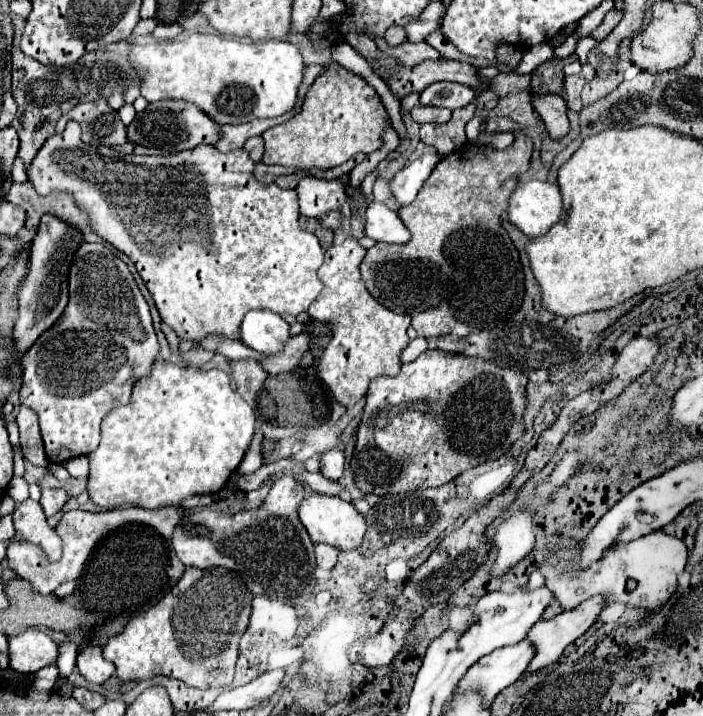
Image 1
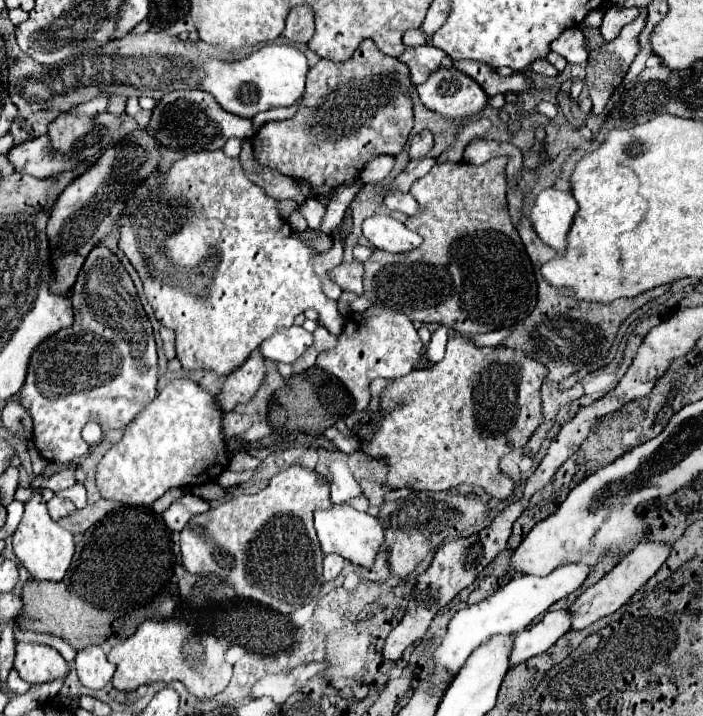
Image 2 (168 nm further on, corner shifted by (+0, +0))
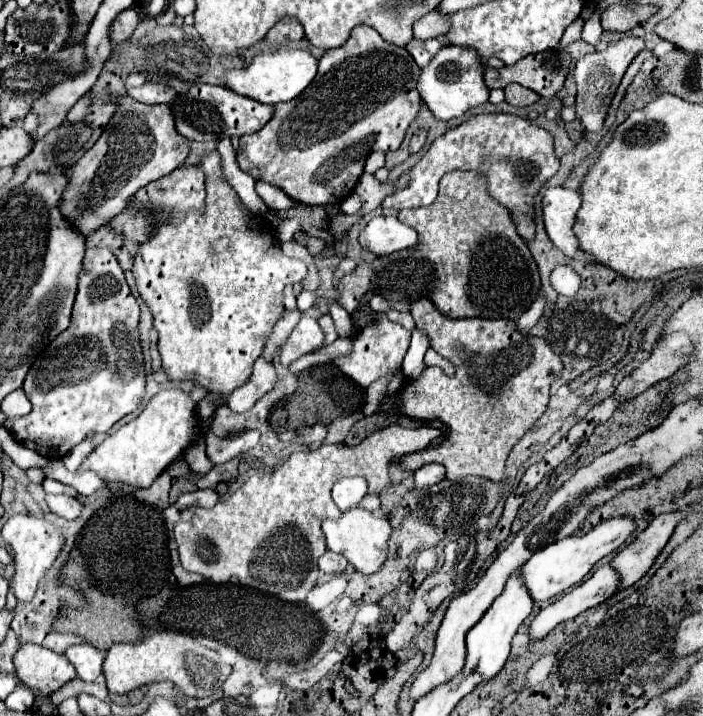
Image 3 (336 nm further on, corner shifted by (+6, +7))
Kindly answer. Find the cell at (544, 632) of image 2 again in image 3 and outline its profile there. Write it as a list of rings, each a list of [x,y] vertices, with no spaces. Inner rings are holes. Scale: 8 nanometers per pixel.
[[[611,563],[599,567],[587,581],[573,587],[561,599],[539,611],[539,615],[529,625],[529,639],[543,639],[559,623],[573,619],[579,613],[607,601],[619,591],[619,585],[619,573],[611,567]]]

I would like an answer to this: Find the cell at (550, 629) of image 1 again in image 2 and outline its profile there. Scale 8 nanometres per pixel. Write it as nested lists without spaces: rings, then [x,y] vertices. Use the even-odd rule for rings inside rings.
[[[641,542],[629,556],[625,556],[625,560],[621,560],[609,574],[605,574],[597,584],[593,584],[591,588],[587,588],[569,608],[569,616],[571,616],[571,628],[569,630],[583,630],[587,626],[591,626],[593,622],[601,620],[607,614],[617,612],[667,560],[669,556],[669,546],[667,544],[659,544],[659,542]]]

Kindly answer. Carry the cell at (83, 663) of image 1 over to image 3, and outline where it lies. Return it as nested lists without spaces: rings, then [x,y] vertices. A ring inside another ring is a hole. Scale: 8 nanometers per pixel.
[[[89,643],[81,645],[71,645],[65,651],[65,657],[73,663],[77,669],[77,677],[83,681],[95,681],[101,675],[101,665],[103,665],[103,653],[95,649]]]

